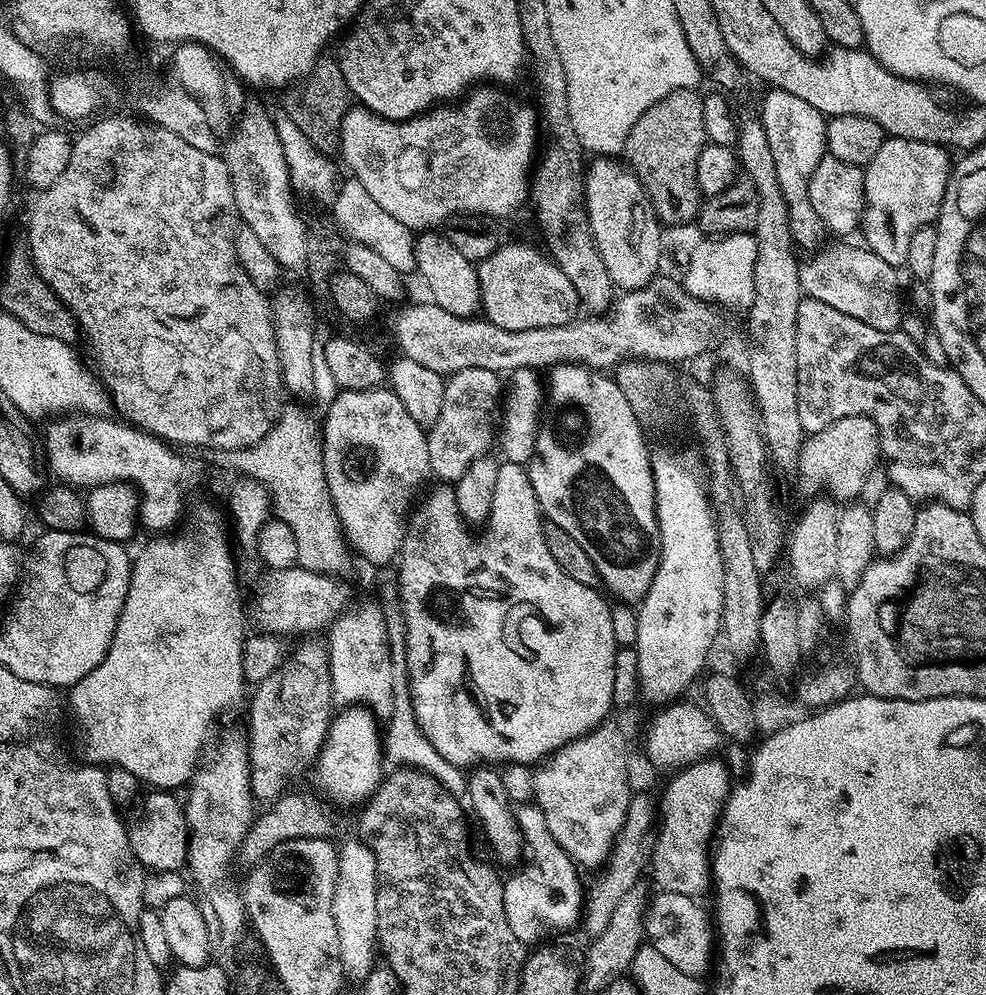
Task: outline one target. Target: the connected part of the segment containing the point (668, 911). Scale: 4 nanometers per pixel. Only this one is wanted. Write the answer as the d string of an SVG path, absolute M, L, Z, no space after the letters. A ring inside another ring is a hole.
M657 891L649 902L644 933L649 945L684 974L702 978L711 971L716 952L716 931L711 913L707 913L695 897Z

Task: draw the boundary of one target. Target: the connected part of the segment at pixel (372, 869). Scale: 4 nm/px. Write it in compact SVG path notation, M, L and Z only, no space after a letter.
M361 839L348 840L339 847L338 882L334 894L334 910L338 926L340 960L345 971L358 976L371 971L376 951L377 930L377 862L372 849Z

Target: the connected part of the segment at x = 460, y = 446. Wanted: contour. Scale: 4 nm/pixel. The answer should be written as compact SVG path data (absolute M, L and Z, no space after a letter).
M458 370L453 376L447 377L442 394L442 410L438 418L427 429L428 449L430 450L431 475L437 476L440 482L455 482L466 474L466 466L480 456L485 455L494 444L494 417L498 412L498 405L502 400L502 382L497 373L490 370Z

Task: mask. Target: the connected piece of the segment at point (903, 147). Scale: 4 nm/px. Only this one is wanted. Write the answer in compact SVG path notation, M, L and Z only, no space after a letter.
M901 136L885 139L882 146L878 146L878 154L870 158L864 169L864 219L862 221L863 243L882 262L894 266L897 270L906 265L906 250L910 250L910 238L914 230L933 223L940 215L940 207L944 201L944 191L948 189L948 181L952 174L953 161L948 160L949 149L939 144L922 142L921 140L907 140Z

